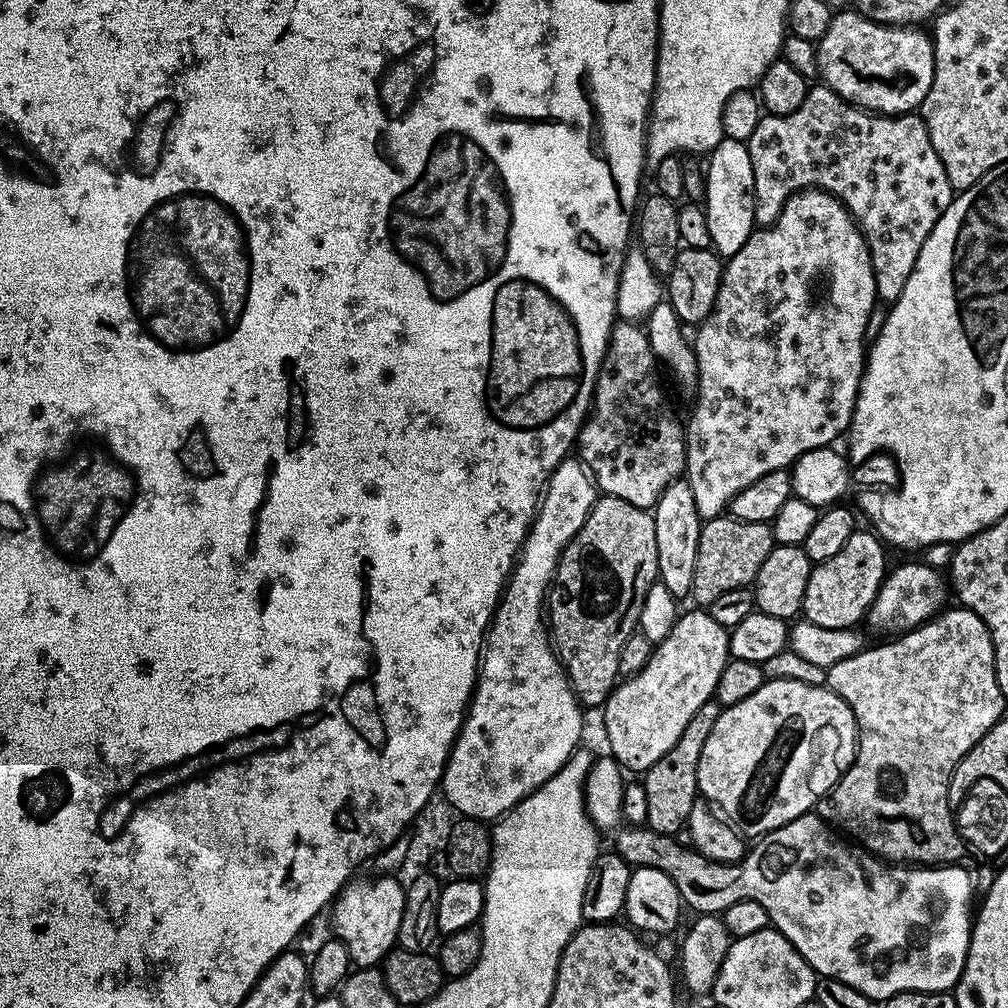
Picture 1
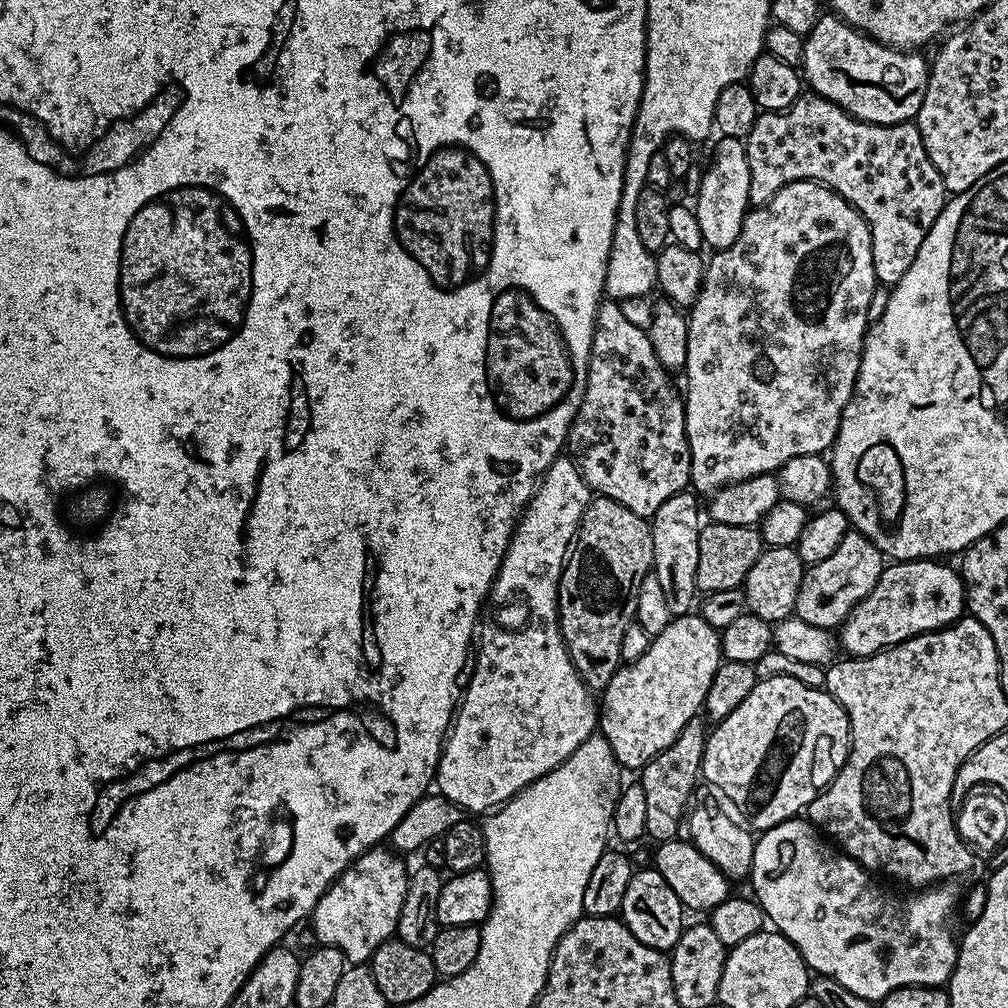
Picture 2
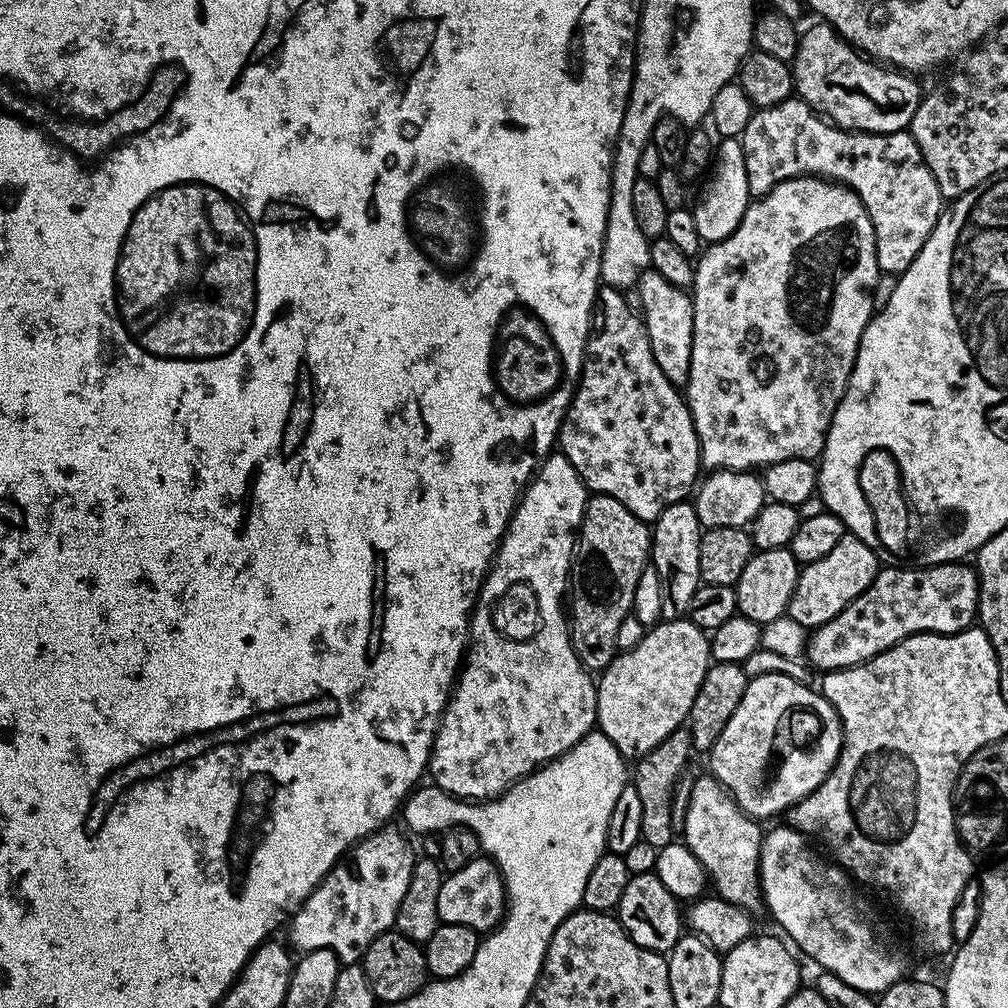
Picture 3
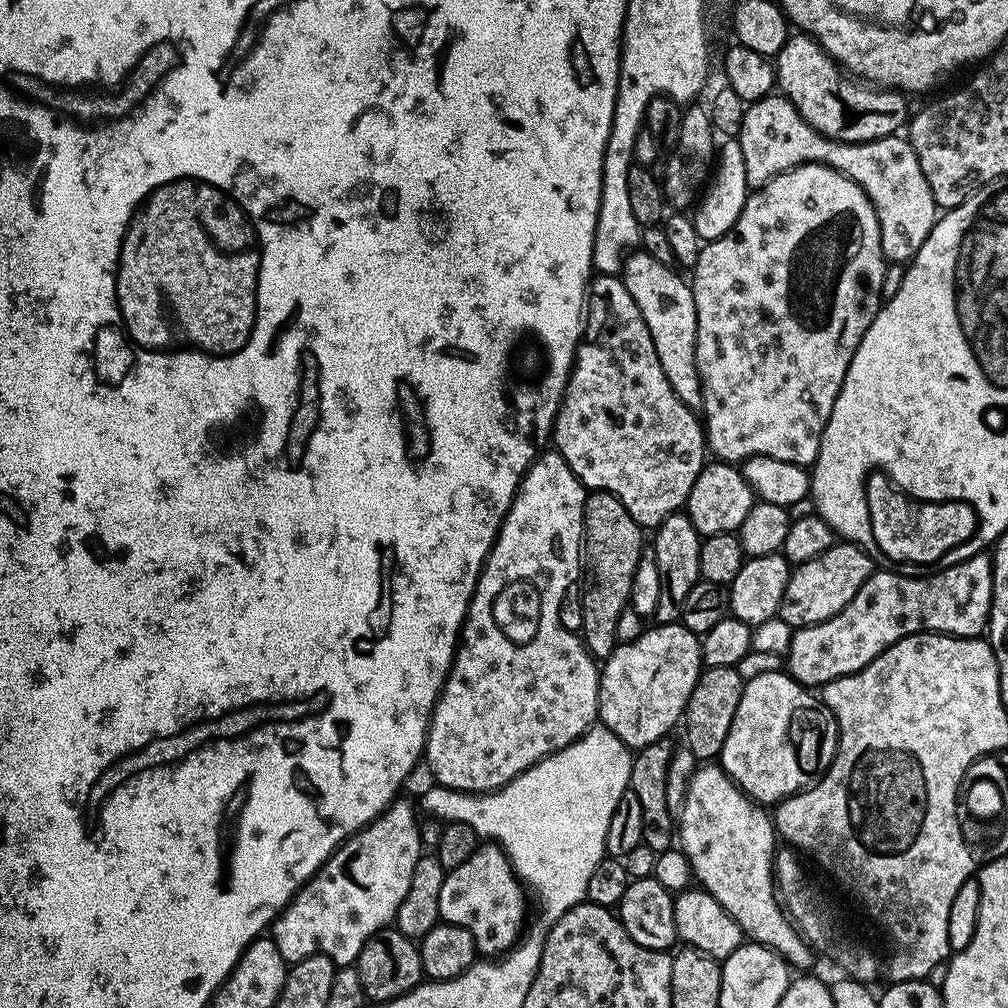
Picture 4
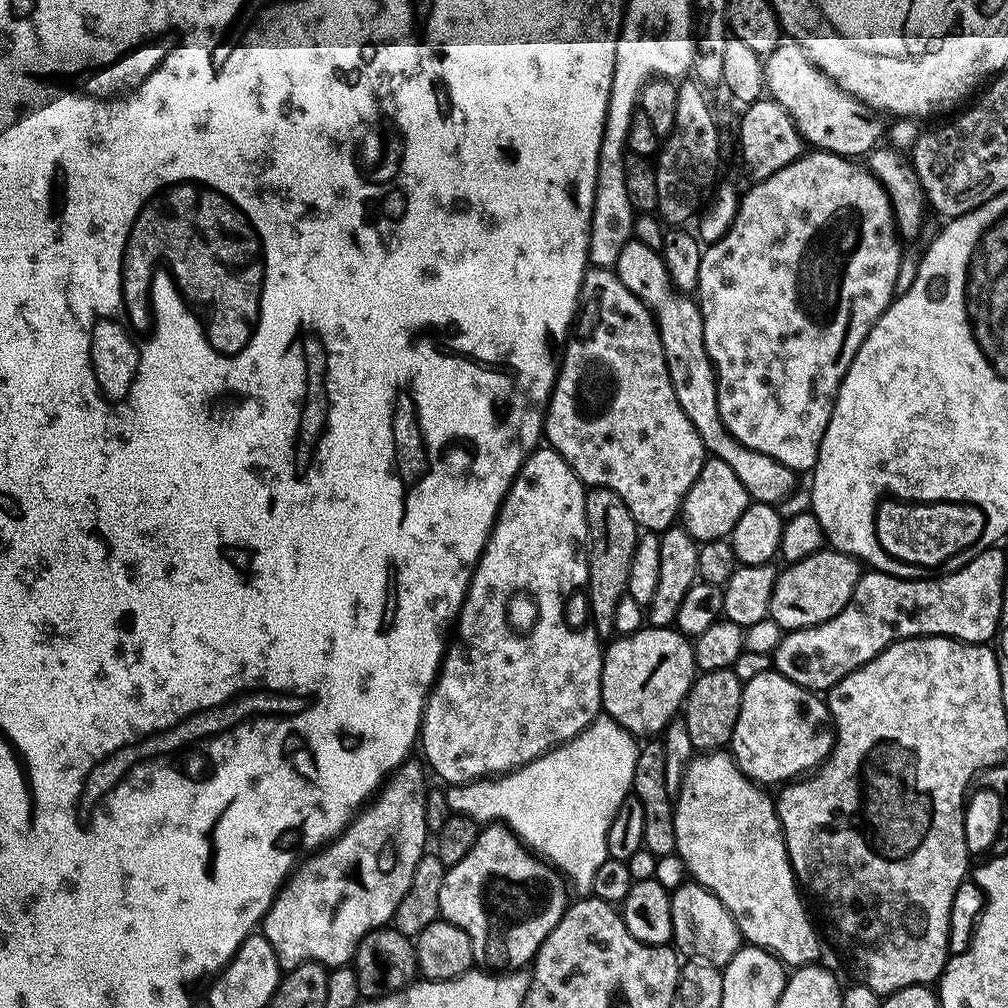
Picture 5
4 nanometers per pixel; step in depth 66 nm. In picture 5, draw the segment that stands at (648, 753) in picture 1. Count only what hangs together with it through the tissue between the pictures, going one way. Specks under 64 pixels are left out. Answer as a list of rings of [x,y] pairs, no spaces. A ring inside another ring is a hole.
[[[641,626],[636,632],[628,635],[617,635],[616,641],[612,645],[607,645],[604,648],[604,665],[602,666],[602,682],[600,683],[600,702],[603,711],[607,715],[611,716],[613,720],[617,720],[619,724],[627,731],[632,733],[637,738],[652,738],[657,734],[663,733],[665,728],[673,722],[674,717],[681,711],[684,699],[688,696],[688,691],[692,685],[692,681],[696,679],[698,675],[698,669],[696,666],[696,659],[692,653],[694,644],[689,637],[685,636],[683,632],[677,630],[675,627],[669,626],[669,628],[648,628],[648,626]]]

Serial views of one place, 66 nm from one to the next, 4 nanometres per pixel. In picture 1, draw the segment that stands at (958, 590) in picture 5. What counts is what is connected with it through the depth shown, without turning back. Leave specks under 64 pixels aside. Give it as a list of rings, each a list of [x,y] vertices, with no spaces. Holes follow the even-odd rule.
[[[928,563],[900,564],[896,569],[885,575],[880,584],[874,602],[868,607],[866,624],[876,632],[892,632],[888,634],[903,634],[945,611],[950,600],[950,584],[942,575],[941,569],[934,568]]]

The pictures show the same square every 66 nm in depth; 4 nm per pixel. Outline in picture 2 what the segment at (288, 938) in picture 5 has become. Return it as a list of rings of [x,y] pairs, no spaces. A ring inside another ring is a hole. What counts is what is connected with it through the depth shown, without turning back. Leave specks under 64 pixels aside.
[[[377,846],[362,853],[326,889],[310,913],[312,932],[320,939],[317,941],[321,945],[338,949],[349,965],[367,965],[374,950],[378,950],[382,942],[396,936],[398,914],[402,914],[402,902],[406,899],[410,868],[400,861],[403,859],[399,855],[385,848]]]

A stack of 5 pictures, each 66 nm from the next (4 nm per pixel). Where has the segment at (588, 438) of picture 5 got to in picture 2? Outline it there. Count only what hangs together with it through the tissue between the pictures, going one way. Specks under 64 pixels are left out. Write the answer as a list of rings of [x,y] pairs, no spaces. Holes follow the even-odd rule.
[[[604,302],[601,303],[600,309],[596,312],[596,332],[592,335],[592,353],[588,359],[586,390],[582,394],[580,408],[576,411],[572,428],[568,432],[566,448],[593,493],[614,498],[614,502],[622,502],[622,506],[626,506],[626,510],[634,510],[634,514],[651,518],[658,510],[658,506],[662,506],[662,502],[666,502],[666,498],[674,498],[674,494],[685,491],[692,478],[692,471],[690,470],[692,459],[690,458],[690,446],[686,434],[686,422],[684,421],[684,400],[681,393],[680,396],[676,393],[676,388],[672,385],[671,378],[668,377],[671,376],[669,369],[662,367],[658,362],[658,358],[654,354],[652,339],[648,337],[647,331],[643,327],[640,329],[620,308],[623,307],[619,303]]]

